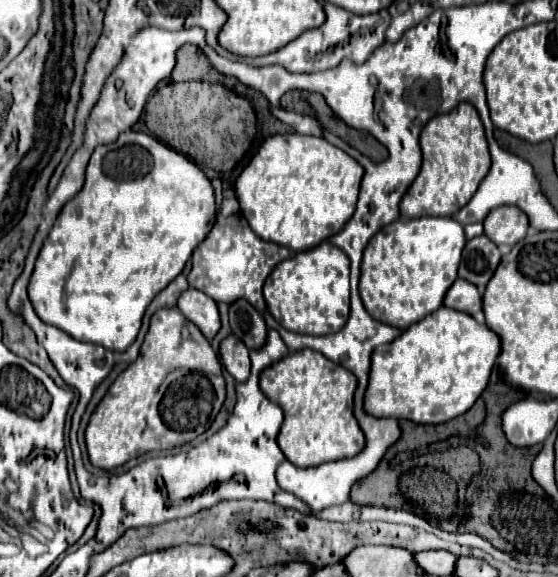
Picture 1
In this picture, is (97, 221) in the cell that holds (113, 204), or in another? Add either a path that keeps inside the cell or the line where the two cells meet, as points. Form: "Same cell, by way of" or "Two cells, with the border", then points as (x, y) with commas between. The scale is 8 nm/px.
Same cell, by way of (107, 217)

